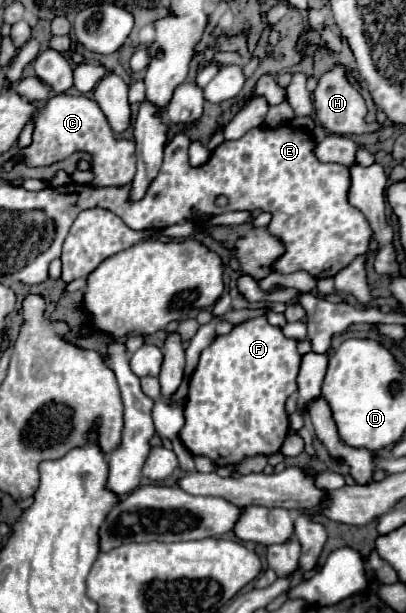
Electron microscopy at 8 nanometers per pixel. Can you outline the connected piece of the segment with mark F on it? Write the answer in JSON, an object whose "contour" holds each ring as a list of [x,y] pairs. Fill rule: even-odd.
{"contour":[[[257,316],[243,324],[237,324],[229,334],[217,336],[211,346],[201,352],[199,366],[189,382],[189,396],[185,404],[185,426],[181,440],[191,454],[209,456],[217,466],[237,464],[247,456],[269,456],[279,452],[287,430],[289,418],[285,412],[285,400],[297,390],[297,372],[301,354],[297,352],[297,340],[287,338],[281,328],[271,326],[267,316]]]}

